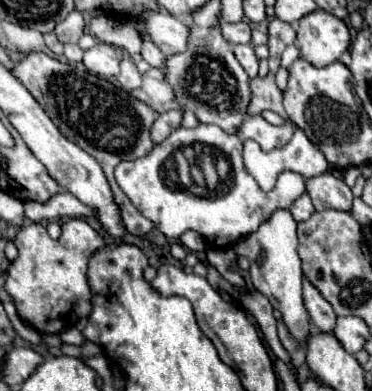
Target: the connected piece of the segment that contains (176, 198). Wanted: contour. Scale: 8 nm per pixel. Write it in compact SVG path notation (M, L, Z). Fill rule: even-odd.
M245 116L243 124L237 128L237 132L227 134L215 124L199 124L197 128L179 128L175 130L165 142L157 144L147 156L131 162L123 162L115 168L115 180L119 188L127 194L131 204L149 218L167 238L179 240L179 236L187 230L199 232L209 246L213 248L231 248L239 242L239 238L245 238L261 226L261 222L267 222L275 210L289 210L291 204L305 194L305 178L299 174L281 174L275 188L271 192L263 192L255 178L247 174L241 158L243 142L247 138L255 140L263 152L269 152L273 148L285 146L293 136L293 124L285 122L283 126L271 126L263 120L263 116ZM195 142L219 148L227 160L229 160L229 176L221 180L219 188L211 192L209 196L197 196L189 188L183 188L177 184L177 178L169 178L165 174L165 160L183 146L191 146Z

